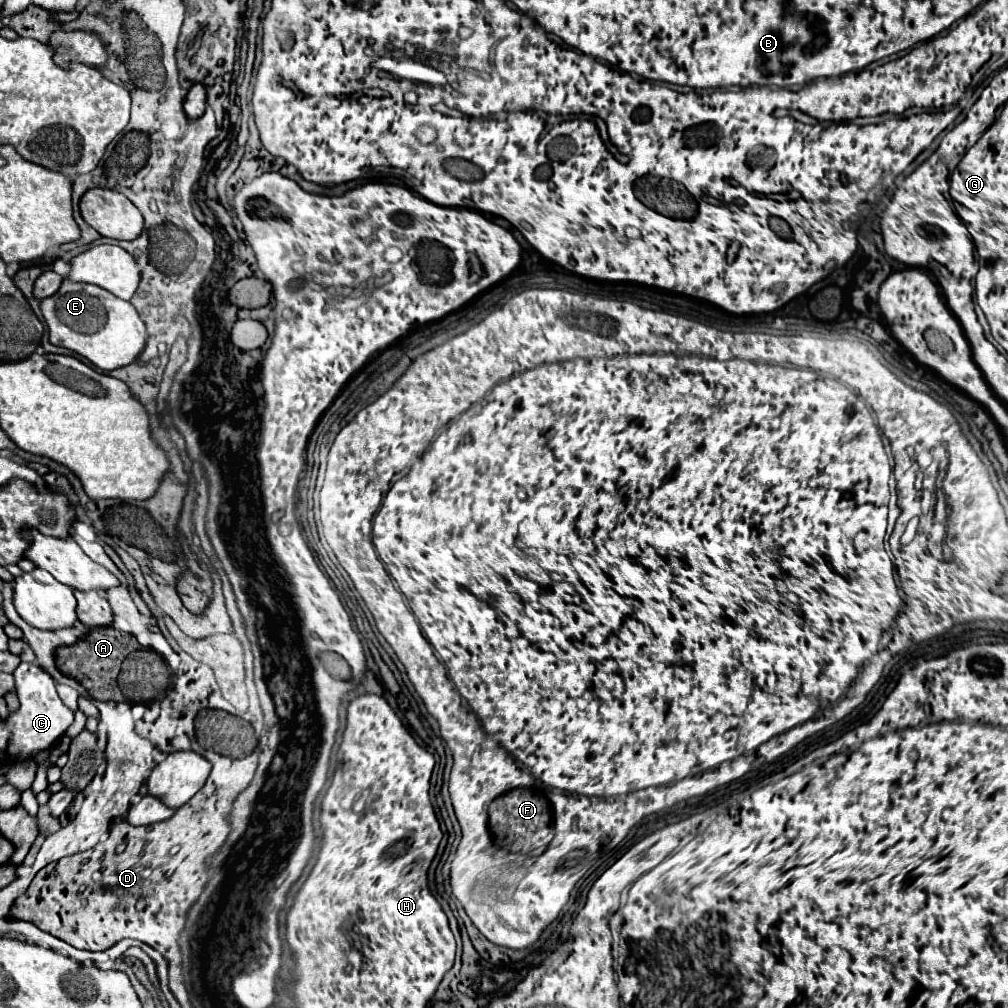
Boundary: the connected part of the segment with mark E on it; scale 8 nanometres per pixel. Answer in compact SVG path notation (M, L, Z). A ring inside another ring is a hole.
M64 280L62 288L54 296L40 302L40 310L50 330L50 342L54 346L64 346L78 356L84 356L100 370L114 370L126 366L136 360L138 352L144 348L146 328L138 312L132 308L130 302L120 300L98 286L70 284L68 280ZM112 320L118 324L118 330Z

